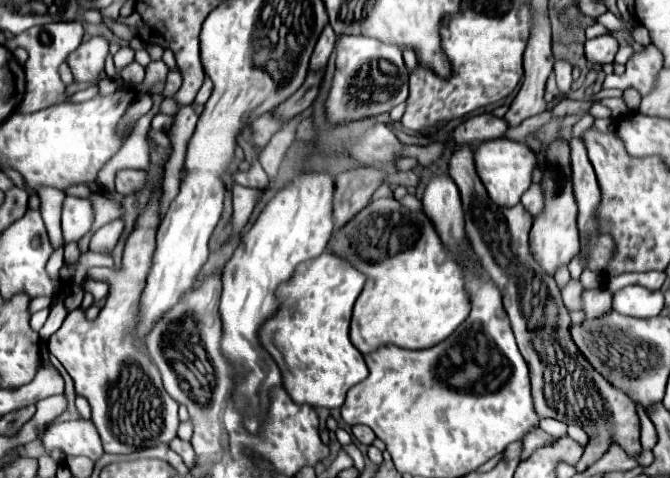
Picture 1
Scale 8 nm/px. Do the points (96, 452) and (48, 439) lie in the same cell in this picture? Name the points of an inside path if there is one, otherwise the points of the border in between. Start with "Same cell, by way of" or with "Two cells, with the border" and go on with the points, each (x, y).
Same cell, by way of (97, 450), (80, 443)

